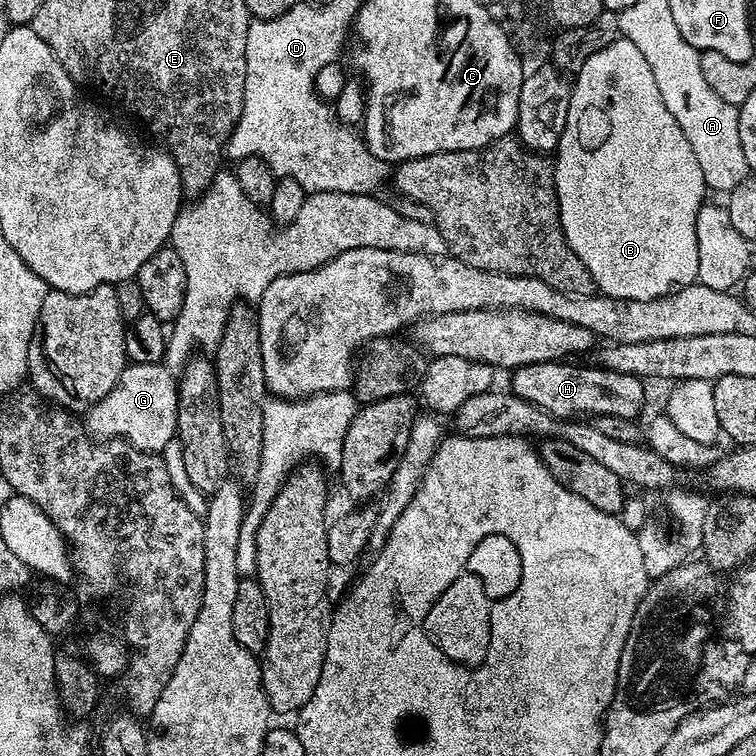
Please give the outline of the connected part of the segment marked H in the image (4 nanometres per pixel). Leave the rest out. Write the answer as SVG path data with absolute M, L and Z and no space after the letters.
M548 360L544 364L524 364L511 373L511 391L532 404L561 418L597 418L612 415L624 420L637 419L644 408L645 381L639 376L597 366L583 368L576 362Z

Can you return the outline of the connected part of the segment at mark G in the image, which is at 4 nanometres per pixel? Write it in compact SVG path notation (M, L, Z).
M129 363L122 370L114 390L110 390L108 396L103 396L89 407L92 409L88 412L86 428L93 437L116 436L112 438L133 444L138 450L160 454L177 435L179 401L178 380L167 364Z

